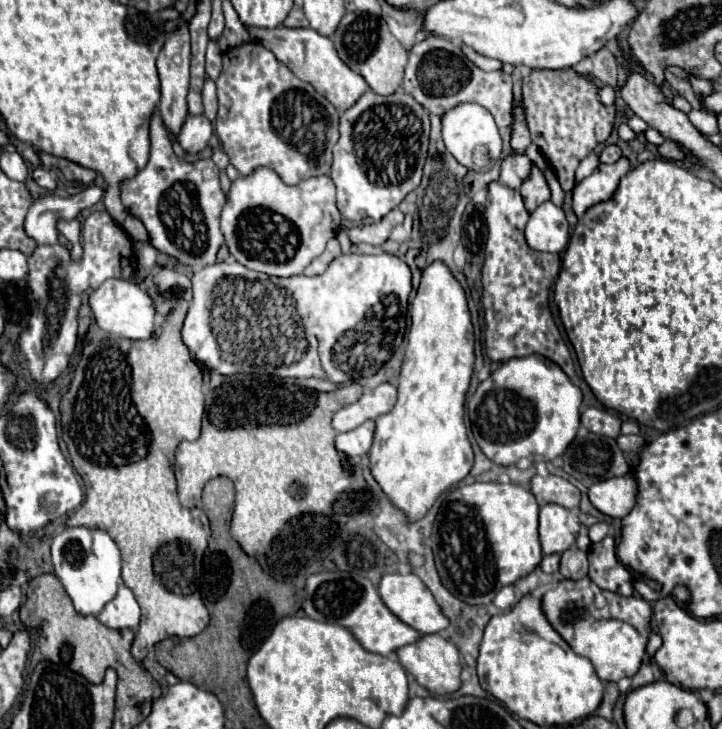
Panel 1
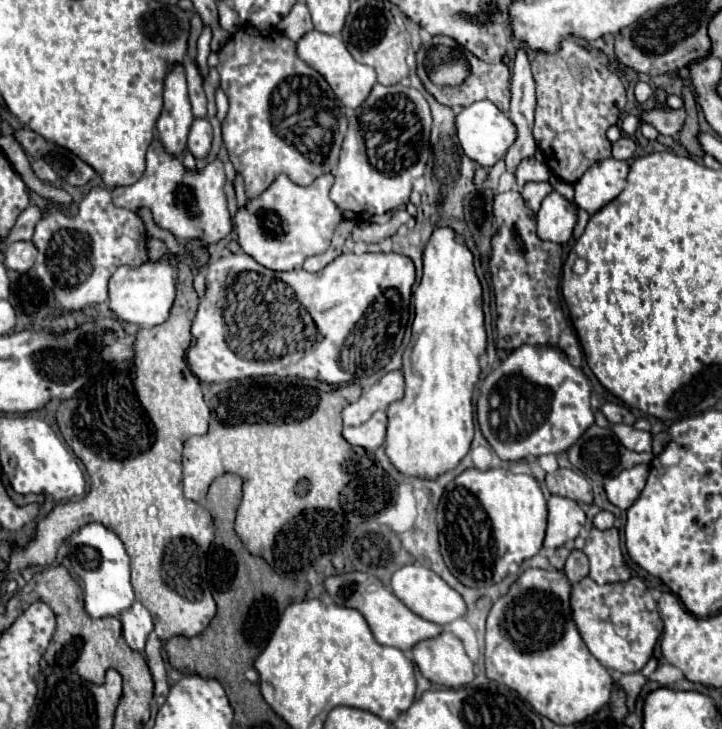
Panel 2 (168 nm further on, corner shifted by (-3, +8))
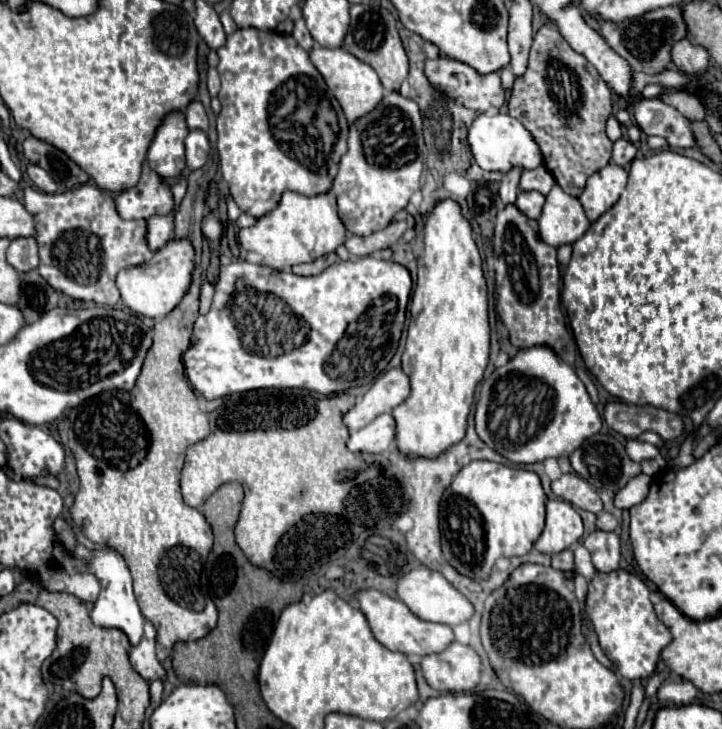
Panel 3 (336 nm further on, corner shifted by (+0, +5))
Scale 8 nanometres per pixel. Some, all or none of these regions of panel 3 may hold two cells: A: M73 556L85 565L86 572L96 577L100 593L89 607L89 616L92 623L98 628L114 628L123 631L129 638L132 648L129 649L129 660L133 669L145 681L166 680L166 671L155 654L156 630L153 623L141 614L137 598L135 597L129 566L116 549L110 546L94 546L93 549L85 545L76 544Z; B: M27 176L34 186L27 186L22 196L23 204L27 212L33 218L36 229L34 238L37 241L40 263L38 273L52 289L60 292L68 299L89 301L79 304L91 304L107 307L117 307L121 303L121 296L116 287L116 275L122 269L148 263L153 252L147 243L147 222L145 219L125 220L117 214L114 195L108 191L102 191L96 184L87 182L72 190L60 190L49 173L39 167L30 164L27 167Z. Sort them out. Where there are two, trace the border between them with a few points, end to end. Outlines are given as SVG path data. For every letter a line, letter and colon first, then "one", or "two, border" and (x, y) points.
A: two, border (146, 620), (143, 623), (143, 636), (132, 646)
B: two, border (33, 187), (50, 193), (59, 190)

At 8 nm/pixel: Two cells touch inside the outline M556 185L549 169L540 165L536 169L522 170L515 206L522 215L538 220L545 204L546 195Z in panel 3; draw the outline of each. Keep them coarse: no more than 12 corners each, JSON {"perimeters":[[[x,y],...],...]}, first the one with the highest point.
{"perimeters":[[[544,165],[522,170],[520,190],[547,195],[555,178]],[[539,191],[517,194],[515,206],[522,215],[538,220],[546,195]]]}

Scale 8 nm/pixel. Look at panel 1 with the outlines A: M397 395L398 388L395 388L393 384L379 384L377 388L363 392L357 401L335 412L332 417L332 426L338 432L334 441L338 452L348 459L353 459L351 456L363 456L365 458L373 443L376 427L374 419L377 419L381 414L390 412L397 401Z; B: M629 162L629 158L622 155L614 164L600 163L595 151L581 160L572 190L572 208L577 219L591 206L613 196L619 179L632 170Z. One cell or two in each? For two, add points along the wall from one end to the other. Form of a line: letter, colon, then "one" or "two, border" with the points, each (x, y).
A: two, border (373, 419), (367, 419), (353, 429), (338, 433)
B: two, border (600, 163), (587, 177), (575, 185)

